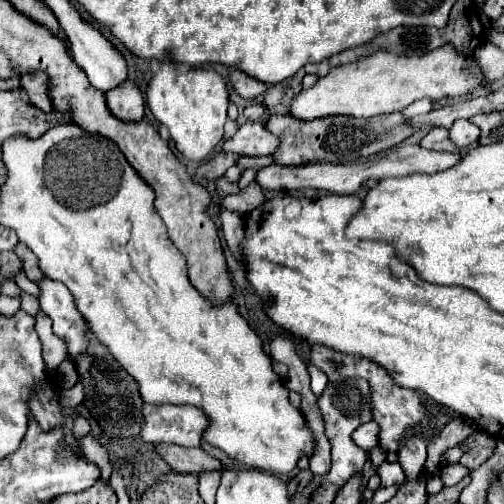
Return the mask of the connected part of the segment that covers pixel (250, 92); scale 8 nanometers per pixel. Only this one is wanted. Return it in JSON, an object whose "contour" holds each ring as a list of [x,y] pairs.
{"contour":[[[238,70],[230,72],[230,82],[232,82],[236,94],[240,94],[242,98],[256,98],[256,96],[266,92],[266,84],[262,84],[262,82],[254,80],[254,78],[246,76],[244,72],[238,72]]]}

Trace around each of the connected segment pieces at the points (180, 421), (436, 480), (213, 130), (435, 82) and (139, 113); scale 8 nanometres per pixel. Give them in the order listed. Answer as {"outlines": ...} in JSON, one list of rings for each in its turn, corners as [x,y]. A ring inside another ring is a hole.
{"outlines":[[[[144,404],[142,440],[148,444],[178,444],[196,448],[208,426],[208,416],[196,406]]],[[[454,416],[442,432],[438,432],[428,442],[428,460],[426,460],[426,480],[428,480],[428,494],[438,494],[442,490],[440,480],[440,456],[448,450],[458,446],[470,432],[476,432],[478,426],[464,416]]],[[[160,62],[160,70],[154,74],[146,98],[154,118],[168,128],[176,150],[184,158],[194,162],[206,160],[216,148],[216,144],[224,138],[228,92],[220,74],[198,68],[178,72],[176,66]]],[[[450,46],[436,48],[422,56],[398,56],[394,52],[380,50],[362,60],[336,66],[312,88],[302,90],[290,104],[290,116],[294,114],[298,120],[316,120],[334,114],[370,118],[398,112],[422,98],[442,100],[446,96],[464,96],[482,84],[486,84],[486,80],[476,60],[464,58]]],[[[134,82],[120,84],[118,88],[110,90],[106,94],[106,104],[112,112],[122,122],[138,122],[144,116],[144,100],[140,96],[140,90],[136,88]]]]}

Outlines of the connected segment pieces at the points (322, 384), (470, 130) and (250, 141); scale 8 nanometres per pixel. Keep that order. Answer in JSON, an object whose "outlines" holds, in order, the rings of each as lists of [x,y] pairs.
{"outlines":[[[[312,364],[308,365],[307,370],[310,376],[310,388],[318,397],[320,394],[322,394],[324,388],[326,387],[328,378],[325,373]]],[[[458,120],[450,128],[450,140],[458,148],[466,148],[466,146],[474,144],[478,140],[478,136],[480,136],[480,128],[474,126],[470,120]]],[[[246,122],[230,140],[224,142],[224,150],[246,156],[268,156],[276,152],[278,144],[278,136],[272,134],[270,138],[270,132],[266,130],[264,124]]]]}

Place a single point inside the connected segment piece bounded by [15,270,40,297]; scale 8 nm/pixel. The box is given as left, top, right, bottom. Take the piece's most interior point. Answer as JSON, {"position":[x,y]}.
{"position":[26,285]}

